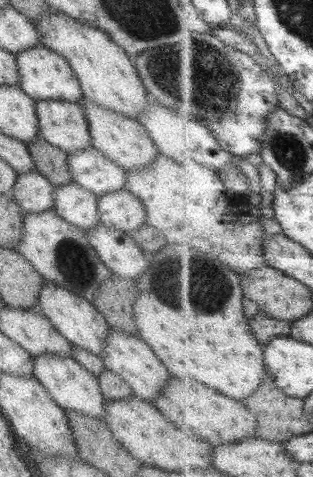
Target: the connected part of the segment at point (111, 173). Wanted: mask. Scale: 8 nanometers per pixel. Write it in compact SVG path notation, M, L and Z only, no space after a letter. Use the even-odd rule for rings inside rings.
M92 146L67 153L66 161L72 182L96 198L123 189L125 171Z

